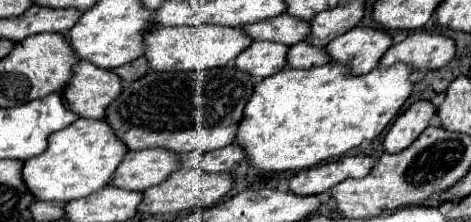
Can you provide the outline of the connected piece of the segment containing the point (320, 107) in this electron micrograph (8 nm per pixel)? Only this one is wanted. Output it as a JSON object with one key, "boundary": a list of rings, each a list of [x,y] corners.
{"boundary":[[[326,64],[310,70],[290,70],[284,68],[264,80],[260,80],[252,98],[244,108],[244,116],[238,124],[236,140],[244,150],[246,162],[258,170],[268,172],[284,172],[284,170],[304,170],[326,160],[338,158],[348,150],[356,148],[364,140],[376,138],[386,124],[400,112],[402,104],[412,94],[412,70],[406,64],[396,64],[390,68],[374,68],[362,76],[350,76],[344,66]]]}

